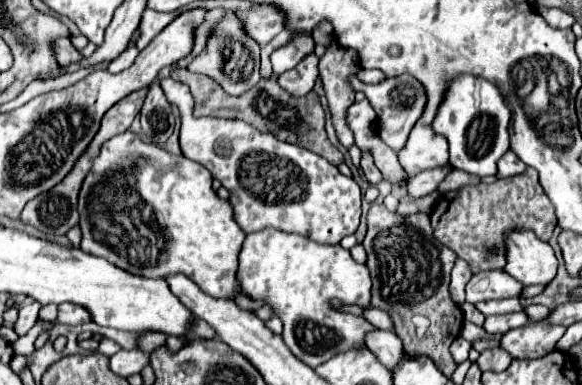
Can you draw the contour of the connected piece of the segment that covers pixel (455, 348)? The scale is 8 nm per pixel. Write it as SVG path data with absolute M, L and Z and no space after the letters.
M457 337L457 339L451 343L451 355L453 355L455 363L463 363L463 361L467 361L469 349L471 349L471 345L469 345L463 337Z

